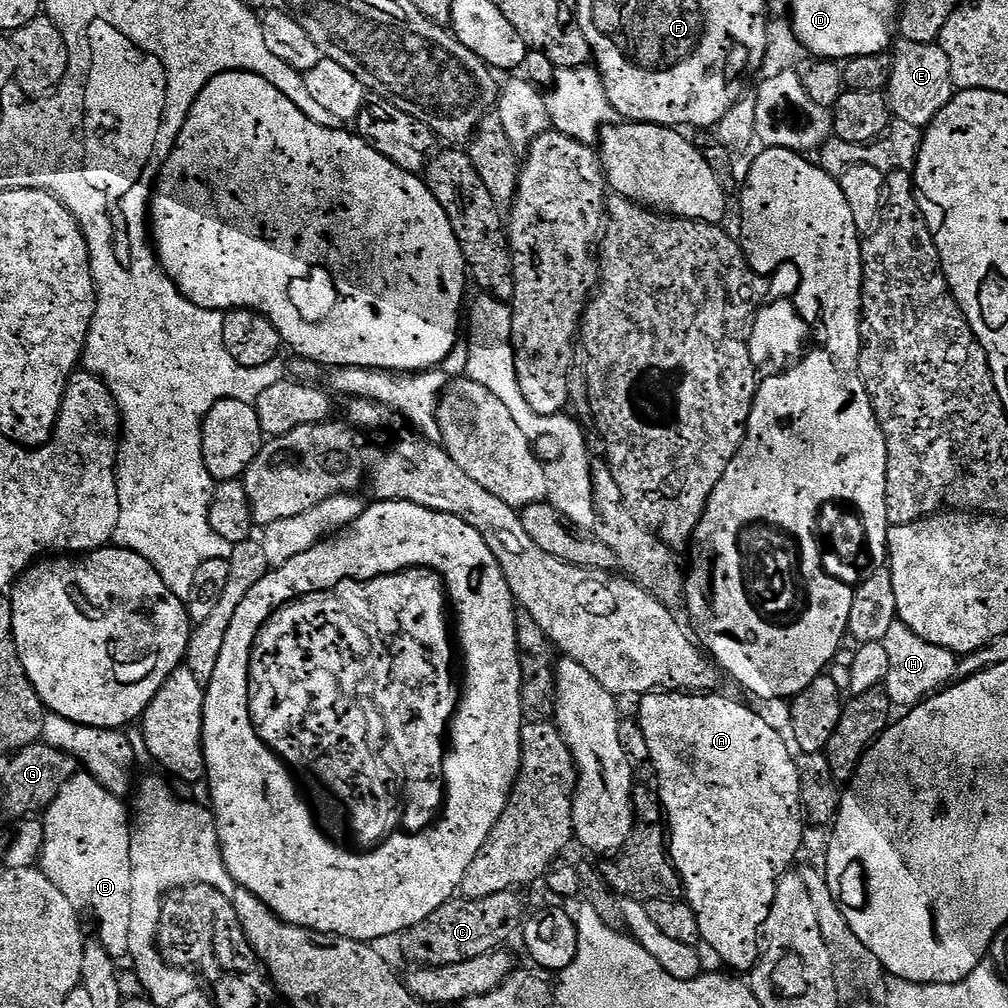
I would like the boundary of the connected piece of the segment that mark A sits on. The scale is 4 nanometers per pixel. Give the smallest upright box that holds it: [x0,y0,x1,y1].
[638,690,806,974]

